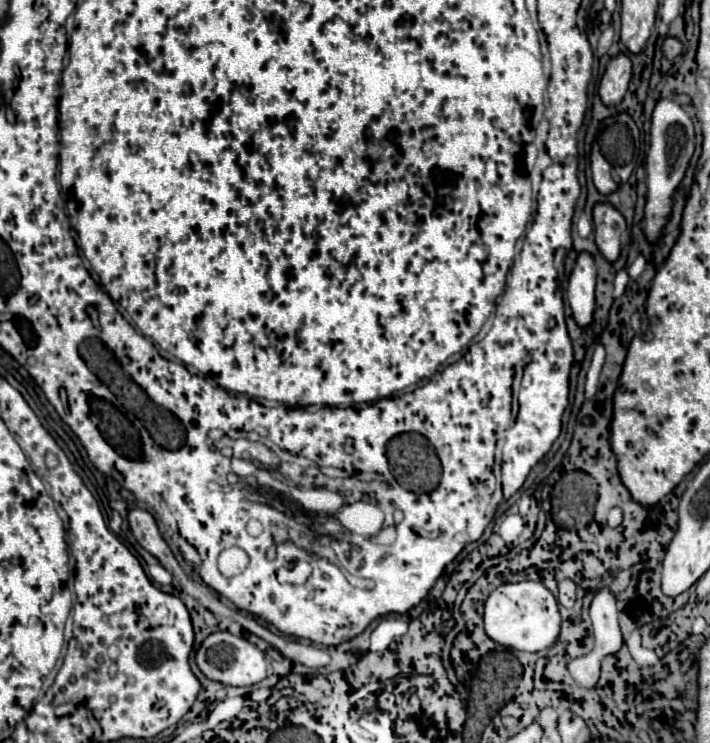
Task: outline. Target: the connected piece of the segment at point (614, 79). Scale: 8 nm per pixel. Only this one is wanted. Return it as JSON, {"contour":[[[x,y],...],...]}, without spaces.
{"contour":[[[620,52],[618,56],[614,56],[608,62],[604,76],[600,80],[598,94],[600,94],[602,102],[604,104],[618,104],[628,90],[630,78],[632,78],[632,62],[624,52]]]}

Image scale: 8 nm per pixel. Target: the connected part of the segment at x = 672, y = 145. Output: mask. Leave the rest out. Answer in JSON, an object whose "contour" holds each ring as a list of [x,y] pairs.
{"contour":[[[658,100],[652,126],[650,126],[650,150],[646,156],[646,174],[648,174],[648,202],[644,212],[644,230],[650,242],[656,242],[662,226],[668,222],[672,212],[672,192],[684,178],[686,166],[694,154],[694,126],[690,116],[674,100]]]}

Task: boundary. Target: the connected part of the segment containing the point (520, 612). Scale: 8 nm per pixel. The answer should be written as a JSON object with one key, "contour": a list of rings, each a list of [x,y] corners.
{"contour":[[[514,582],[494,588],[484,604],[484,630],[486,634],[514,650],[522,652],[540,652],[550,648],[560,634],[560,612],[556,596],[542,582]]]}

